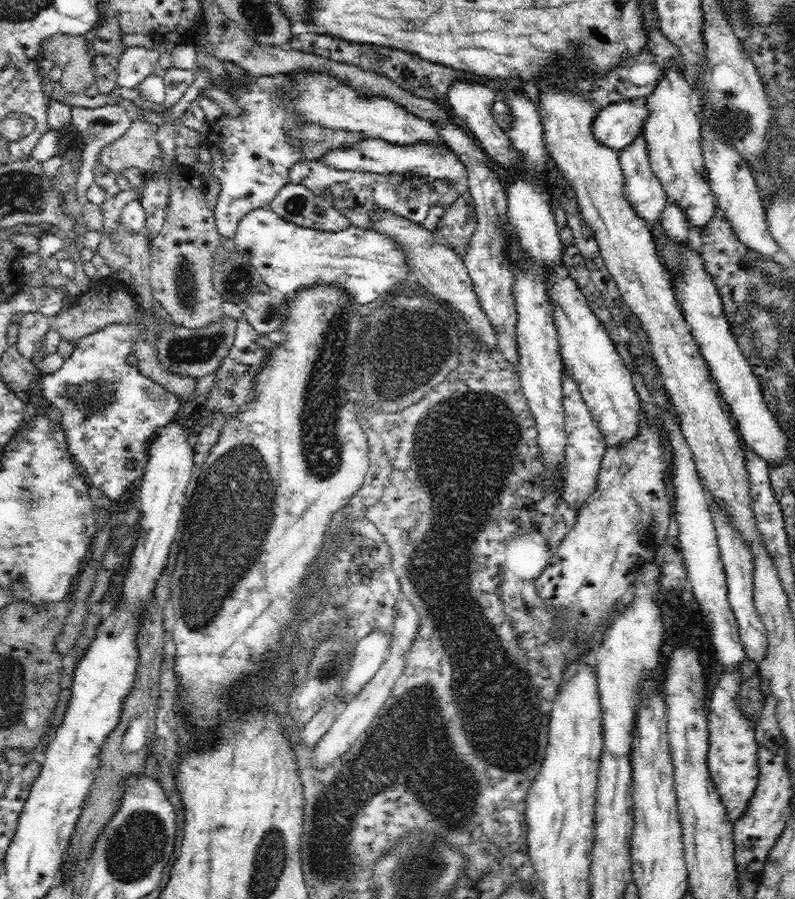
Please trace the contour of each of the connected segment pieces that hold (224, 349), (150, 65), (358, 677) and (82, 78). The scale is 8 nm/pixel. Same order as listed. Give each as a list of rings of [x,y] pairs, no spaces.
[[[225,314],[218,322],[212,322],[204,328],[184,328],[176,325],[176,330],[168,330],[158,338],[158,344],[155,344],[160,364],[166,373],[192,377],[196,380],[213,374],[232,346],[236,327],[237,321]]]
[[[133,46],[122,53],[117,66],[117,86],[136,88],[147,76],[155,72],[158,51],[152,47]]]
[[[374,630],[357,642],[350,660],[350,672],[344,678],[340,692],[336,694],[342,702],[346,704],[356,696],[375,675],[388,654],[390,641],[389,633]]]
[[[54,34],[48,40],[42,40],[40,52],[43,54],[42,58],[52,60],[63,70],[59,81],[66,95],[84,91],[95,81],[90,36]]]

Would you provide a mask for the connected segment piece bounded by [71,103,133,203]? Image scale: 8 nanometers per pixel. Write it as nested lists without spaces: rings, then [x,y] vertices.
[[[112,103],[99,106],[98,108],[86,108],[83,106],[73,106],[71,110],[71,124],[74,124],[76,130],[82,134],[81,151],[81,167],[77,176],[77,184],[75,186],[77,200],[81,203],[85,202],[86,190],[92,185],[92,168],[98,164],[99,154],[103,146],[109,145],[111,142],[118,140],[126,130],[130,128],[132,117],[128,113],[128,109],[122,103]]]

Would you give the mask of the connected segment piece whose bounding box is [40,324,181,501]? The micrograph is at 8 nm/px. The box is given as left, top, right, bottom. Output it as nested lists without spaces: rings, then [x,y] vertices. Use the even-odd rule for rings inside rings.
[[[132,324],[106,326],[106,328],[96,331],[95,333],[87,334],[75,342],[73,346],[74,351],[69,358],[64,360],[60,370],[52,372],[52,374],[43,374],[42,380],[40,380],[44,398],[62,413],[61,424],[64,429],[68,452],[73,456],[74,462],[83,471],[90,484],[100,488],[100,490],[112,501],[123,500],[130,488],[138,483],[147,465],[147,456],[149,454],[148,445],[153,441],[153,438],[160,432],[163,426],[166,426],[169,422],[176,421],[176,413],[181,405],[181,398],[178,395],[168,392],[162,385],[143,376],[138,367],[128,364],[126,358],[128,358],[130,352],[133,352],[132,344],[137,340],[139,333],[138,327]]]

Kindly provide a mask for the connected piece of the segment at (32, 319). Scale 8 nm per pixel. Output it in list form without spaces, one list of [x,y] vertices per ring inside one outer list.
[[[32,313],[24,315],[19,322],[17,349],[19,353],[30,360],[39,351],[46,333],[50,330],[52,318]]]

